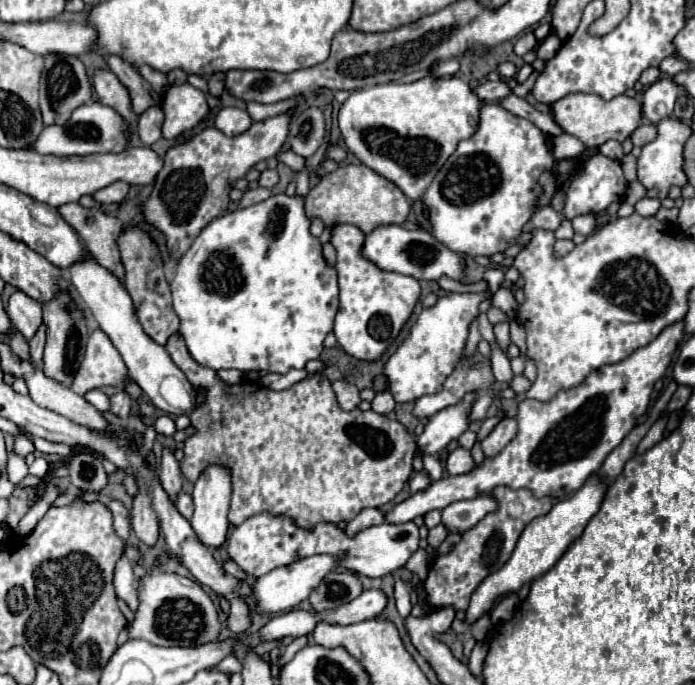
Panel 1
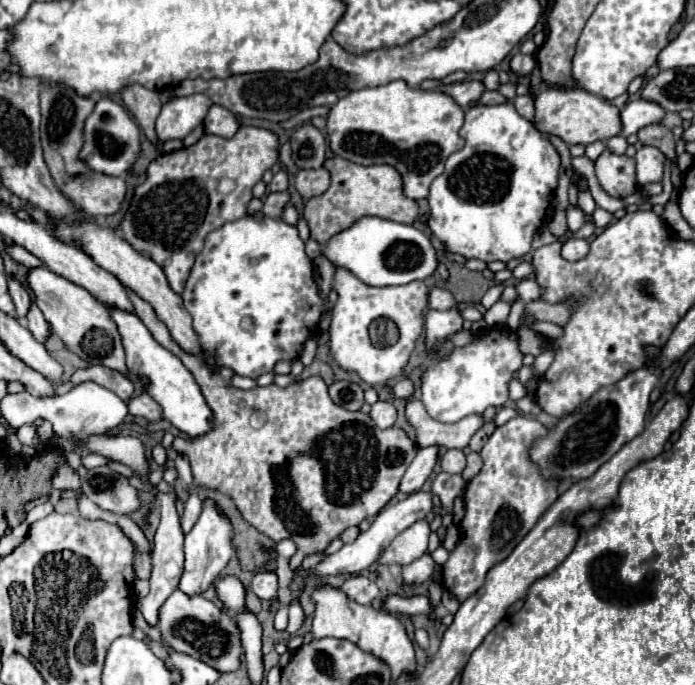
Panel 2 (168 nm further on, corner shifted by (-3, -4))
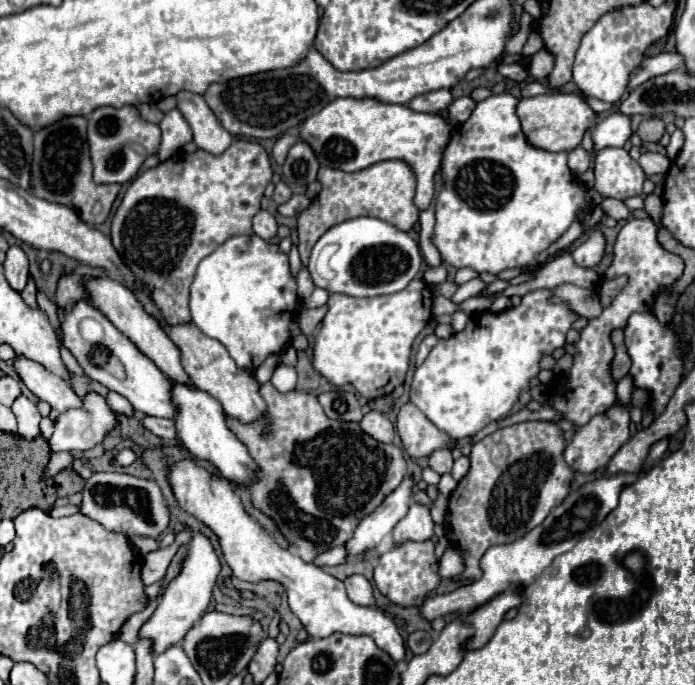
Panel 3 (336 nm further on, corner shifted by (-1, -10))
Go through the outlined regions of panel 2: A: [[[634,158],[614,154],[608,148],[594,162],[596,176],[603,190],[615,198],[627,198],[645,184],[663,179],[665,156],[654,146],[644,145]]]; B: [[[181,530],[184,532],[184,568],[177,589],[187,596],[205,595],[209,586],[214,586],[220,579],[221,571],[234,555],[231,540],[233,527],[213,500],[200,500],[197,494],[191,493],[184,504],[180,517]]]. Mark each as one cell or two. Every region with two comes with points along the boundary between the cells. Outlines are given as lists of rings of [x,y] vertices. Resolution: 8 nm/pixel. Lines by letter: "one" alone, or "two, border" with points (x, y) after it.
A: two, border (634, 158), (635, 178), (639, 188)
B: two, border (203, 501), (198, 518), (185, 535)

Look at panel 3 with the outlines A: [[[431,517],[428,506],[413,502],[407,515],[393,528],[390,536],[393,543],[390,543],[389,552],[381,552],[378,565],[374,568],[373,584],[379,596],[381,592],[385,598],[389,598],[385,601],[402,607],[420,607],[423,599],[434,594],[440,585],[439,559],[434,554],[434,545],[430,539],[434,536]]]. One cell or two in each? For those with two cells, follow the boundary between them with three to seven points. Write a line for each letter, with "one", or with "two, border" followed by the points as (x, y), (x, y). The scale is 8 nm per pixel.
A: two, border (429, 539), (423, 542), (404, 542), (391, 547)

